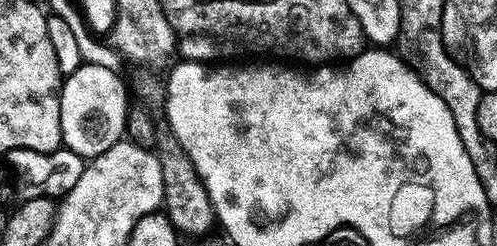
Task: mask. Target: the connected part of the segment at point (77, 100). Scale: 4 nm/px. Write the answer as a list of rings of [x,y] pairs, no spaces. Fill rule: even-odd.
[[[82,63],[80,68],[63,77],[60,86],[60,139],[63,147],[74,154],[91,158],[110,150],[125,135],[128,126],[128,92],[124,89],[124,80],[119,71],[105,66]]]

